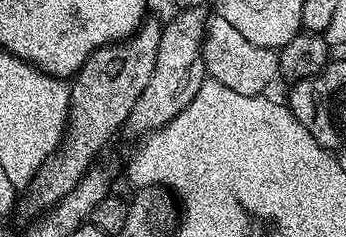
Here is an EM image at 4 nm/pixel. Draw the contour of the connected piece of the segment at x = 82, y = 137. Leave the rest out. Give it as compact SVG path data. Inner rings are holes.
M144 18L139 30L128 39L107 43L96 49L70 80L71 96L63 141L43 162L41 169L37 169L31 184L25 189L24 195L27 196L23 199L23 207L29 214L38 216L61 202L83 180L83 176L92 168L91 161L119 126L130 120L133 105L137 105L137 97L141 97L145 85L149 85L153 65L157 65L157 45L161 45L163 27L151 18Z

